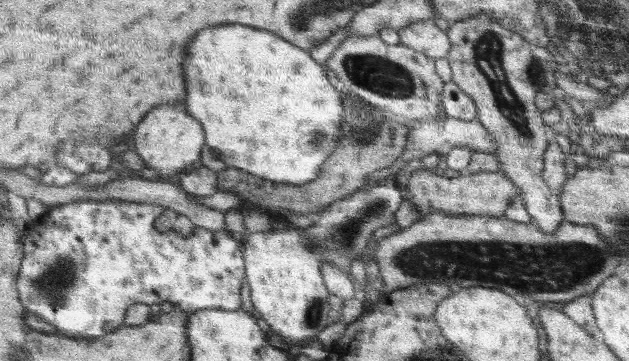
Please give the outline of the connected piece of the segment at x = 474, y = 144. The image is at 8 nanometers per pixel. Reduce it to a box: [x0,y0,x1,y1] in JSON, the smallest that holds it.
[371,117,495,182]

